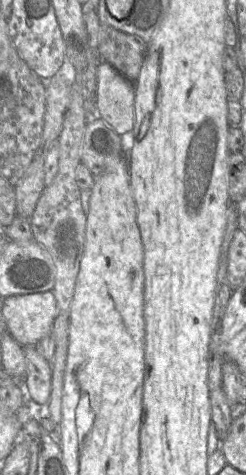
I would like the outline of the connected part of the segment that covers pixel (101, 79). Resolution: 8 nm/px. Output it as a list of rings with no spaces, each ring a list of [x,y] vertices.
[[[101,61],[97,67],[95,110],[99,117],[107,123],[117,134],[123,136],[134,128],[135,85],[126,79],[114,67]]]

